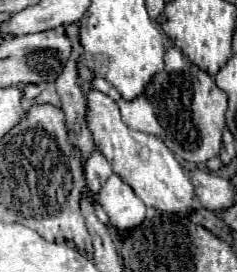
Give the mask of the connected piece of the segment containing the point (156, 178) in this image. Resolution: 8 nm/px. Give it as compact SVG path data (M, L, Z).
M91 90L87 94L87 128L91 130L95 148L111 162L113 172L133 188L145 206L175 214L189 214L193 210L191 202L195 198L195 188L183 172L183 166L175 160L173 152L161 138L131 130L127 124L123 124L117 102L99 90Z

